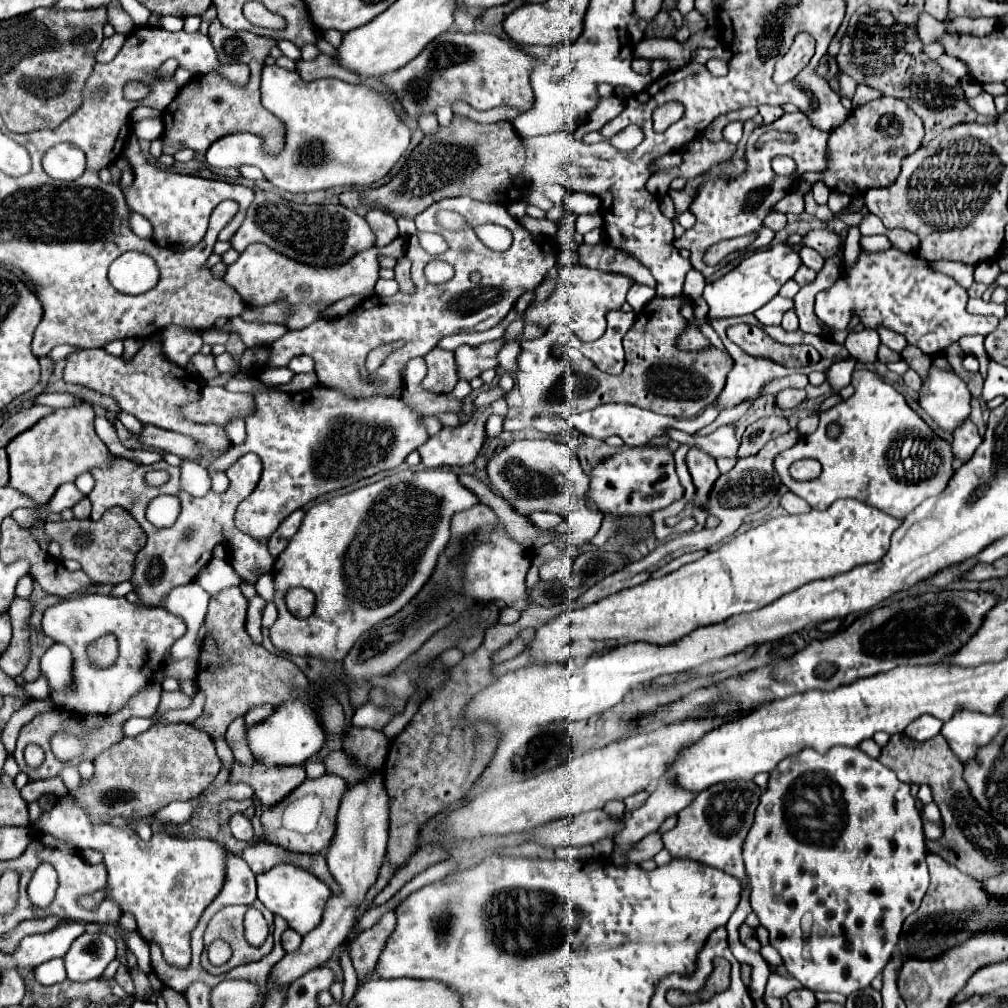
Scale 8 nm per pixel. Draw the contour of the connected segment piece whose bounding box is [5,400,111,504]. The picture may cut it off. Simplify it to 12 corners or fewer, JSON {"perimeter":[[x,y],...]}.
{"perimeter":[[91,402],[55,408],[5,448],[9,486],[47,500],[111,452]]}

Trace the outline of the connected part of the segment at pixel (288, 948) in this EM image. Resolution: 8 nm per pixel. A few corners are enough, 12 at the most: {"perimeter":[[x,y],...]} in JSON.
{"perimeter":[[287,928],[281,936],[285,952],[301,946],[301,936]]}

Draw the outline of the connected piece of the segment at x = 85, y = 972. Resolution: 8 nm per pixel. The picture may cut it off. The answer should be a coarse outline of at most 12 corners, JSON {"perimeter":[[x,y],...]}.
{"perimeter":[[81,934],[65,954],[67,978],[101,978],[115,940]]}

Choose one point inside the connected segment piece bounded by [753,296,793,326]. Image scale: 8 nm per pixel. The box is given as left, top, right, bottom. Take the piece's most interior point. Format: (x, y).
(771, 314)

